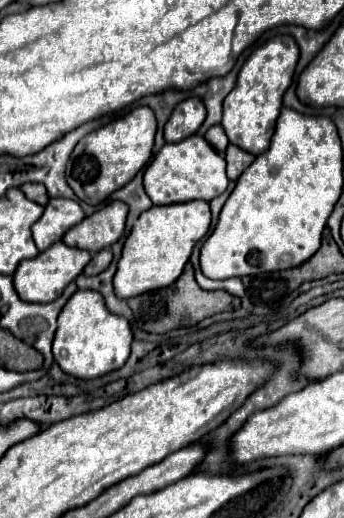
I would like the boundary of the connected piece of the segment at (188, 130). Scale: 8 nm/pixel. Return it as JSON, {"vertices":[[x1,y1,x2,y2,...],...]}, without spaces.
{"vertices":[[187,98,179,102,171,114,171,118,165,124,165,142,181,142,189,136,193,136,199,126,205,120,205,106,199,98]]}

